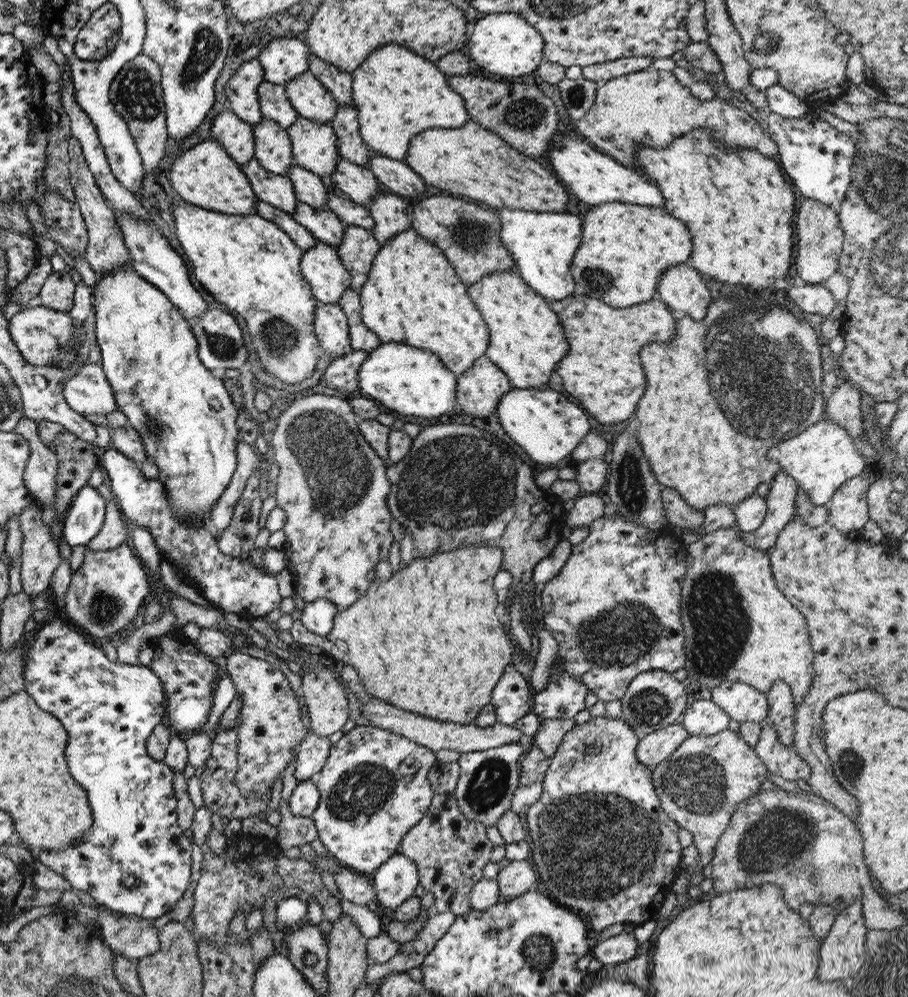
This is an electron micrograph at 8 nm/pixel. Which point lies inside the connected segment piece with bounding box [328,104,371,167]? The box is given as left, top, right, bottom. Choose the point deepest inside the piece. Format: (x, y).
(344, 124)

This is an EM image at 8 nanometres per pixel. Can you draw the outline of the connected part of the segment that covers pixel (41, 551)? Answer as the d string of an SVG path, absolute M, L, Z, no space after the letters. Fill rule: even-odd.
M29 505L20 510L19 526L21 526L22 543L20 554L19 578L21 579L21 591L33 597L50 586L53 571L59 565L60 554L57 543L51 536L50 528L41 520L40 508Z

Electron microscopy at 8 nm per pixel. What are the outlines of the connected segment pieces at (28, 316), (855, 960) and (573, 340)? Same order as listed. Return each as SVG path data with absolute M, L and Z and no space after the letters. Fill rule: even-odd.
M43 305L32 308L24 307L16 312L9 320L7 328L15 349L30 366L58 366L60 364L57 358L59 347L66 346L66 344L78 346L84 338L83 325L74 325L68 311L54 311Z
M860 900L853 901L849 906L838 911L830 929L822 938L817 978L819 980L839 980L839 978L843 980L848 976L855 977L855 974L861 971L861 966L866 959L864 944L866 943L867 931L868 928L865 926Z
M577 292L548 305L561 320L569 344L569 352L555 366L563 388L601 424L630 419L645 390L637 352L645 342L668 343L672 339L675 320L668 306L659 298L651 298L631 308L609 308L601 300L579 296Z

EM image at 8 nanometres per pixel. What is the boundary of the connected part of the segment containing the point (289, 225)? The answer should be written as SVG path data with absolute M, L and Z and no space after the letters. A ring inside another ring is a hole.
M255 199L256 214L276 224L301 250L311 248L317 239L303 226L297 224L292 216L269 206L266 202Z

